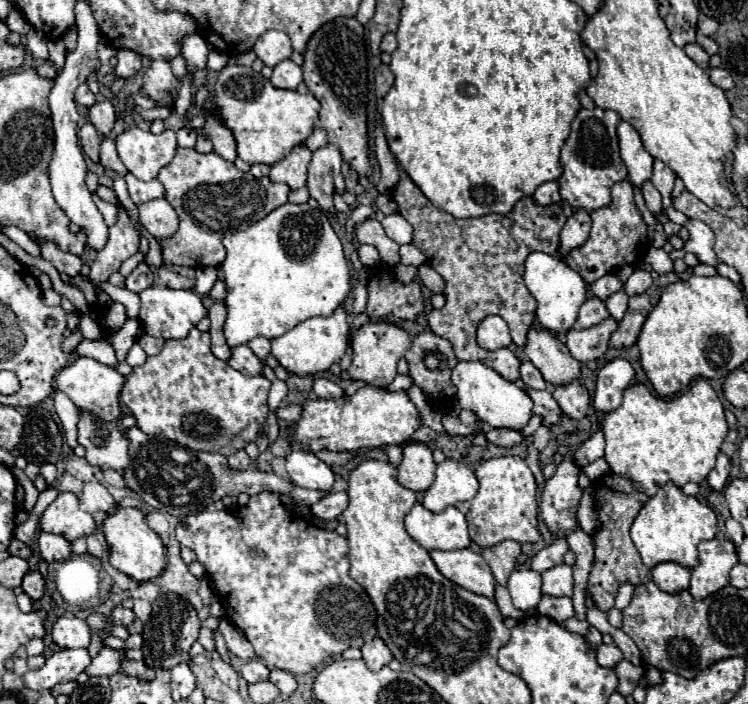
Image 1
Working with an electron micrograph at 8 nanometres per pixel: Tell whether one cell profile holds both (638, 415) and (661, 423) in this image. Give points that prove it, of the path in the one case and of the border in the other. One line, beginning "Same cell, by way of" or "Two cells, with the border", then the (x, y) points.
Same cell, by way of (652, 416)

